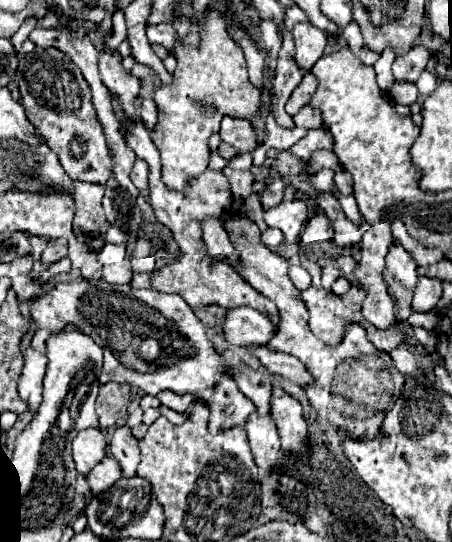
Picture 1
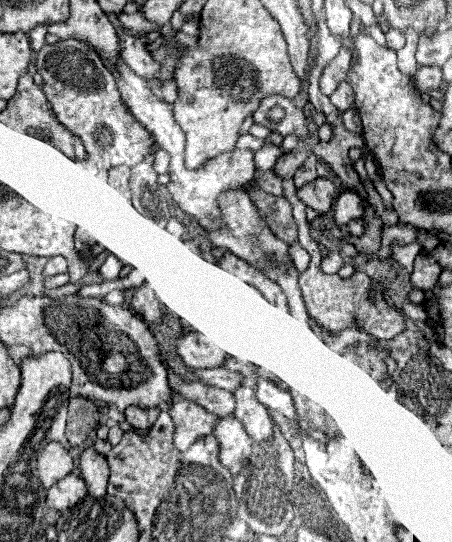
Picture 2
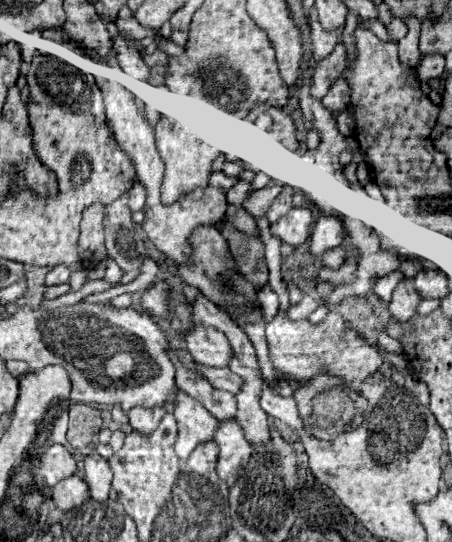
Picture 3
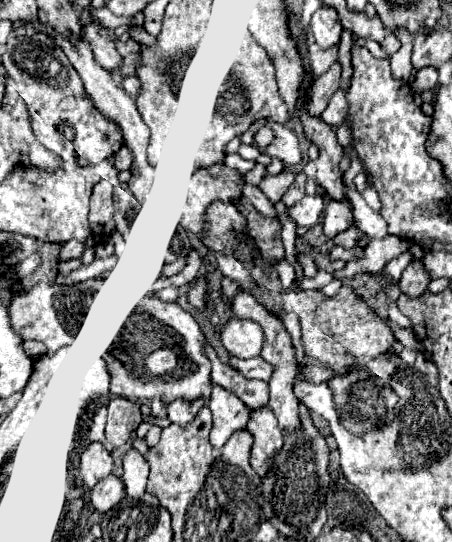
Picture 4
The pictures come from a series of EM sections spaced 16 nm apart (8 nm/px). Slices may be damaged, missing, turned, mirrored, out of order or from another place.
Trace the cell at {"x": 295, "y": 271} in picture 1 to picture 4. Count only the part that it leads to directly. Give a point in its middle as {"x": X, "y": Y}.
{"x": 285, "y": 271}

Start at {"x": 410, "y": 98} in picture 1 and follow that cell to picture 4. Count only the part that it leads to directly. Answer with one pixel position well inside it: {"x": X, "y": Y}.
{"x": 427, "y": 78}

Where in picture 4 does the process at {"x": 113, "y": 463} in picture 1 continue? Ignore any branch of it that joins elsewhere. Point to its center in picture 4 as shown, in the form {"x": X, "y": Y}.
{"x": 107, "y": 494}

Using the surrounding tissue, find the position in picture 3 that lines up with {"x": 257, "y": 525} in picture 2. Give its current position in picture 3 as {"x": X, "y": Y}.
{"x": 254, "y": 537}

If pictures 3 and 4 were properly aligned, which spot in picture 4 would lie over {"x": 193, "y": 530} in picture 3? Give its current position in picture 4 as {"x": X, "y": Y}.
{"x": 227, "y": 519}

